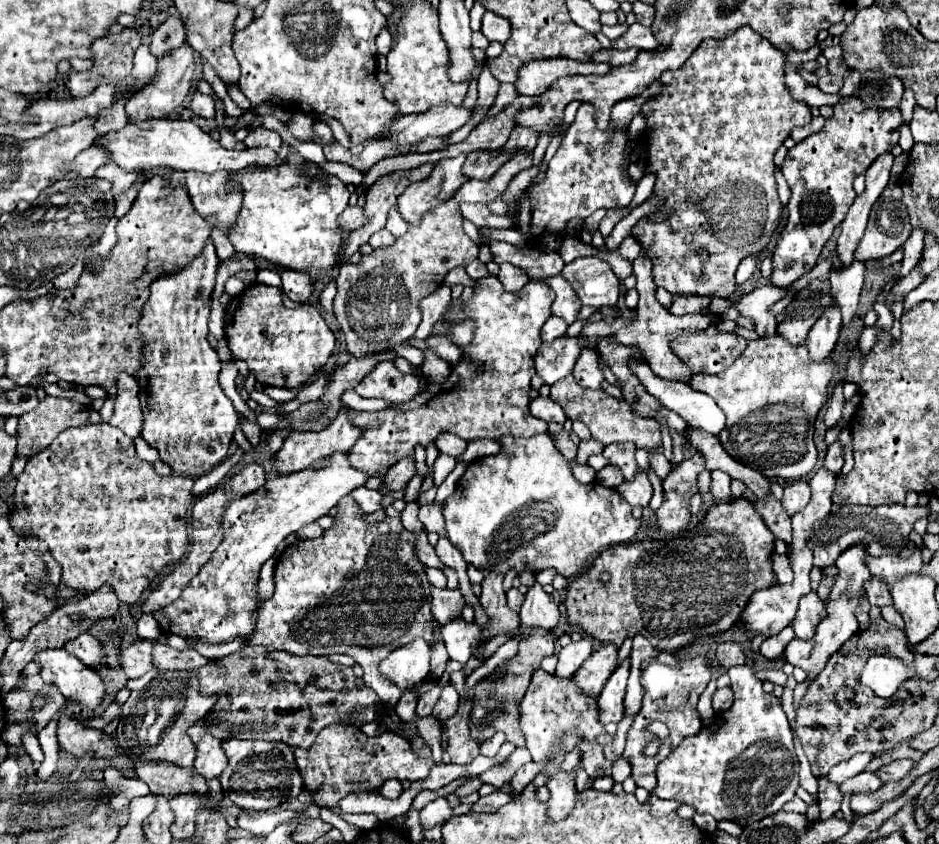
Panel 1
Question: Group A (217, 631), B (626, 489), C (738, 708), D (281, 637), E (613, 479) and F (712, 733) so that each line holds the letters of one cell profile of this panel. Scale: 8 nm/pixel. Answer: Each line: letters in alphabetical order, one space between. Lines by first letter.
A
B
C F
D
E

